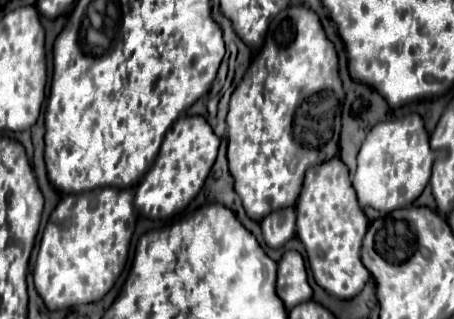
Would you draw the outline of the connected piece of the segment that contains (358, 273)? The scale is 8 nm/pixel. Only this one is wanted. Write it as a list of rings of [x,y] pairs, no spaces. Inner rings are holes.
[[[338,156],[306,170],[304,186],[296,202],[296,216],[296,234],[306,248],[314,280],[328,294],[354,298],[370,278],[370,272],[360,260],[360,246],[368,228],[368,218],[358,206],[348,168]]]

